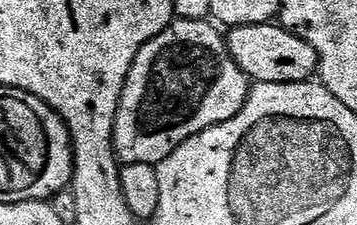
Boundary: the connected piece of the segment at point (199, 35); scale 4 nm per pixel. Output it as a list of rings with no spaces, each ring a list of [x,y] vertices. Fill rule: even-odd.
[[[207,21],[183,25],[180,28],[175,35],[176,43],[161,48],[148,63],[146,54],[140,53],[131,67],[115,118],[115,154],[124,164],[161,164],[181,144],[187,143],[194,135],[200,135],[210,127],[229,122],[237,117],[247,104],[248,77],[227,51],[224,36],[218,35],[214,31],[216,28]]]

